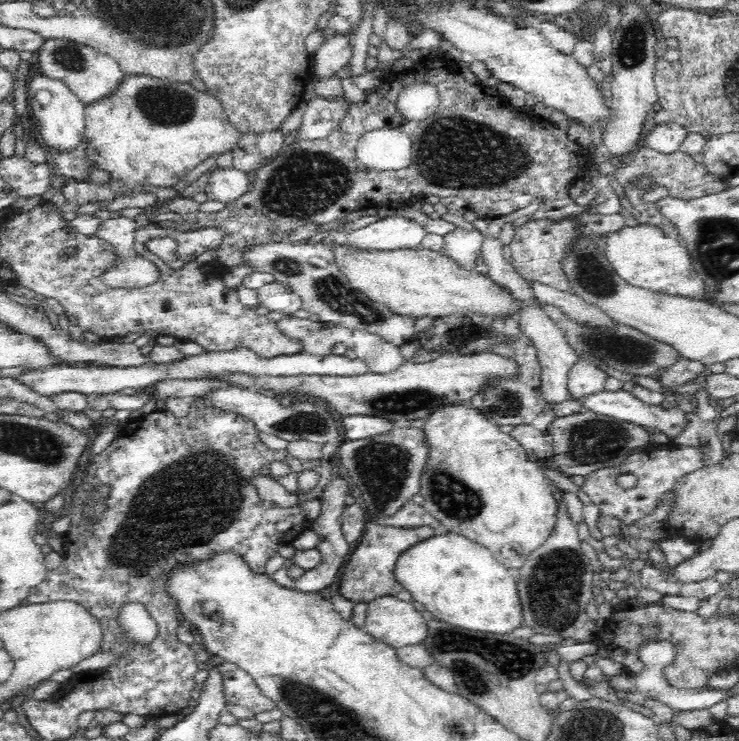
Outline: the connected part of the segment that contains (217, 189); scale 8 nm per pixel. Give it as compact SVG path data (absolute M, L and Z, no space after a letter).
M216 167L212 169L212 178L206 186L209 200L229 203L240 198L251 185L251 174L236 168Z

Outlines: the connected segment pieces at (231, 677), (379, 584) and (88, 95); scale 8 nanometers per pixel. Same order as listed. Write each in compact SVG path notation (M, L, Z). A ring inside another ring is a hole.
M234 663L218 665L224 677L224 694L228 706L244 706L255 714L274 710L277 702L264 695L255 678Z
M368 519L364 534L354 548L350 561L346 564L338 592L354 599L357 603L366 602L366 604L376 597L397 595L403 589L402 583L396 579L394 572L398 558L412 546L428 538L434 538L440 532L441 530L432 526L396 528Z
M64 39L47 40L38 56L41 74L58 78L66 83L70 90L82 101L84 106L110 98L122 86L127 74L111 57L100 54L96 49Z

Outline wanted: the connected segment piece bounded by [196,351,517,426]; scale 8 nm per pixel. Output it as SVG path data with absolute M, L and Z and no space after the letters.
M457 352L443 353L432 362L404 361L394 370L384 374L352 374L341 376L271 376L226 372L226 374L203 374L197 381L213 386L238 388L252 393L293 400L313 400L324 405L332 414L342 416L380 417L390 423L404 426L411 420L428 420L438 410L466 404L478 388L496 376L516 374L516 363L494 355L474 354L461 356Z

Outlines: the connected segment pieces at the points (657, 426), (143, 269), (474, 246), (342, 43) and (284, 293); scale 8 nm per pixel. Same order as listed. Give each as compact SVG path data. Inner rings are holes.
M600 390L600 392L580 396L568 392L567 400L576 403L583 411L589 411L606 417L613 417L624 422L642 424L648 427L648 432L660 431L666 434L671 440L677 437L687 426L687 416L685 416L680 409L670 407L665 410L661 406L643 404L639 398L636 398L636 395L625 392L624 390L616 392Z
M120 216L118 218L108 218L107 220L100 220L98 226L95 228L93 235L96 238L105 240L110 244L113 250L113 261L110 262L110 268L100 269L99 281L105 284L108 288L114 290L130 290L138 288L146 288L156 284L162 278L162 269L150 259L140 255L134 249L134 231L141 223L130 217Z
M453 226L443 234L443 247L439 251L448 254L461 267L470 269L479 256L479 246L483 238L484 234L478 230L468 231Z
M347 33L327 36L312 56L313 72L320 77L332 77L346 67L352 56L354 44Z
M279 282L264 284L255 291L259 305L269 312L282 312L290 315L302 308L300 297Z

